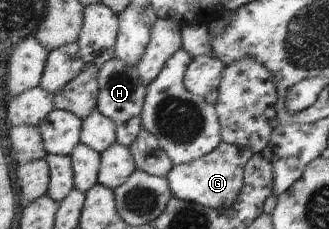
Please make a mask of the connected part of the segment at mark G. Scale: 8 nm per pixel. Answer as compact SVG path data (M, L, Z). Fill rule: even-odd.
M222 142L214 151L186 164L176 164L165 175L174 197L187 202L196 202L210 209L222 209L232 205L245 182L244 168L254 153L246 147Z

